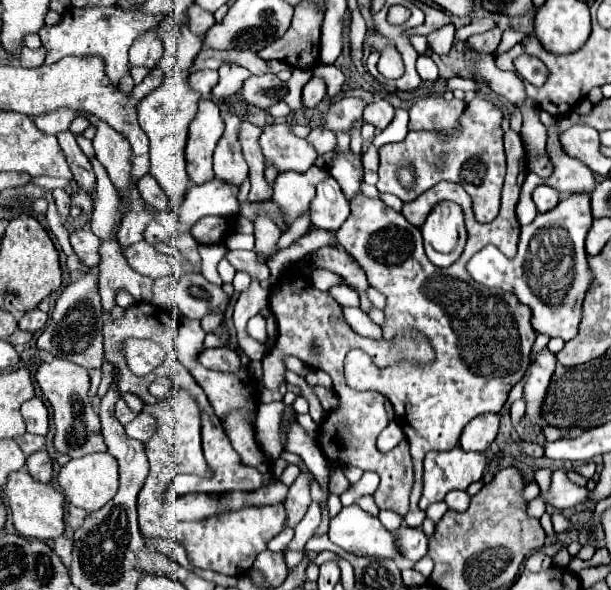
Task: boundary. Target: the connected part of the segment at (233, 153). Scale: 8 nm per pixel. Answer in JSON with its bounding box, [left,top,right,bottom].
[213,113,249,186]

